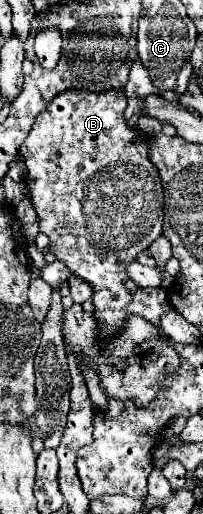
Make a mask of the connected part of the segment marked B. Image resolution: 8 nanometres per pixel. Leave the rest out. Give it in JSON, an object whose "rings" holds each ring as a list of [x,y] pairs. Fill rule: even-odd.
{"rings":[[[77,88],[59,92],[45,112],[37,116],[29,136],[19,148],[27,166],[25,186],[37,210],[41,232],[51,240],[49,250],[71,270],[71,274],[79,276],[93,288],[93,318],[97,320],[97,346],[101,348],[125,330],[129,316],[141,316],[147,322],[161,326],[161,316],[171,310],[167,290],[141,288],[127,274],[127,266],[137,258],[137,254],[147,250],[151,242],[161,236],[163,188],[157,168],[153,168],[147,156],[149,136],[127,126],[123,118],[125,108],[127,100],[113,96],[113,92],[97,94]]]}

